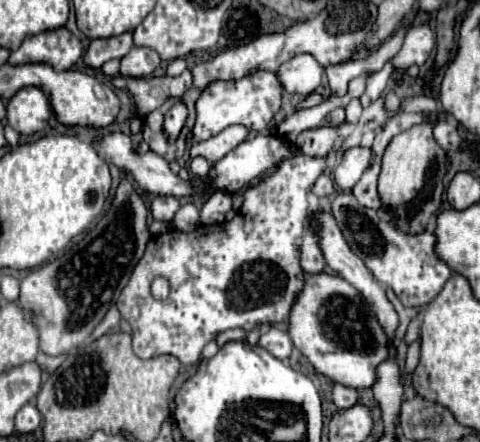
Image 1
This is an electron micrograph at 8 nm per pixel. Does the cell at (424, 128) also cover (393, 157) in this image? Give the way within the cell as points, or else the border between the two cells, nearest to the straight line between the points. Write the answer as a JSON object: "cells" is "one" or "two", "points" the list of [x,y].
{"cells":"one","points":[[404,150]]}

